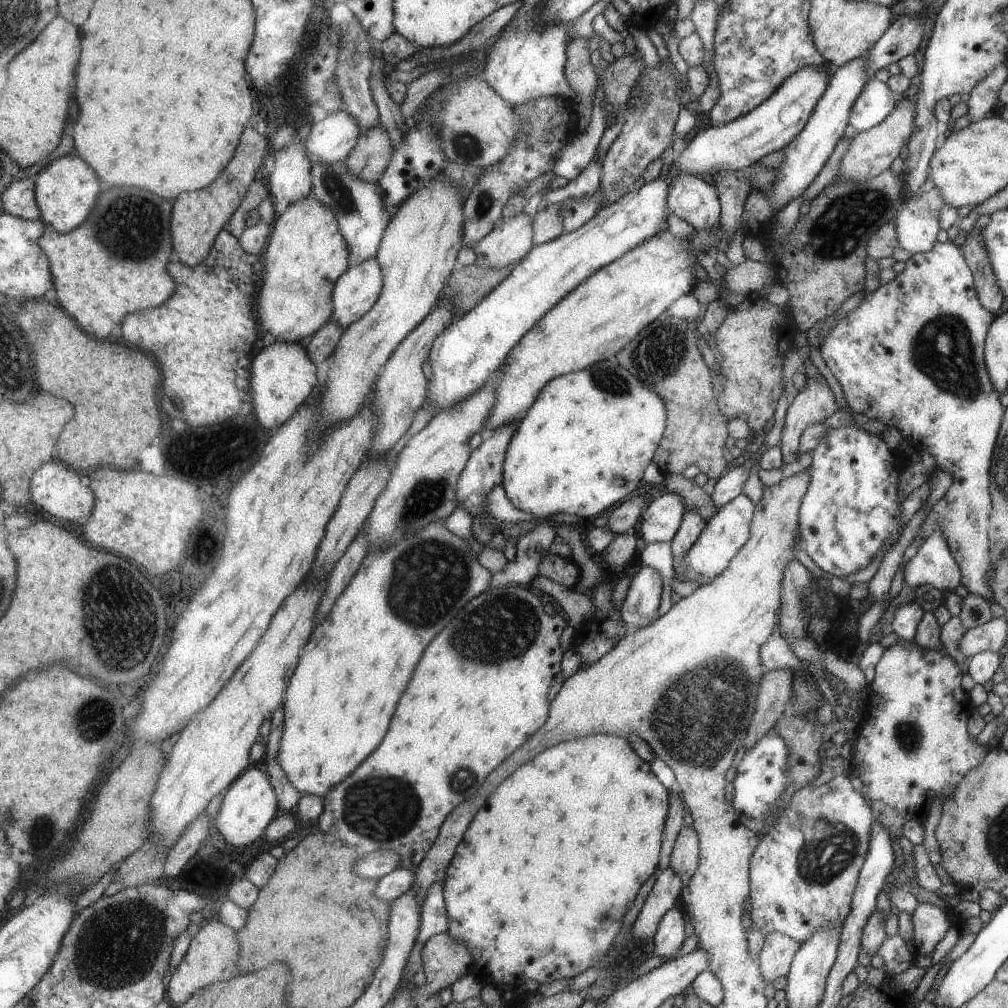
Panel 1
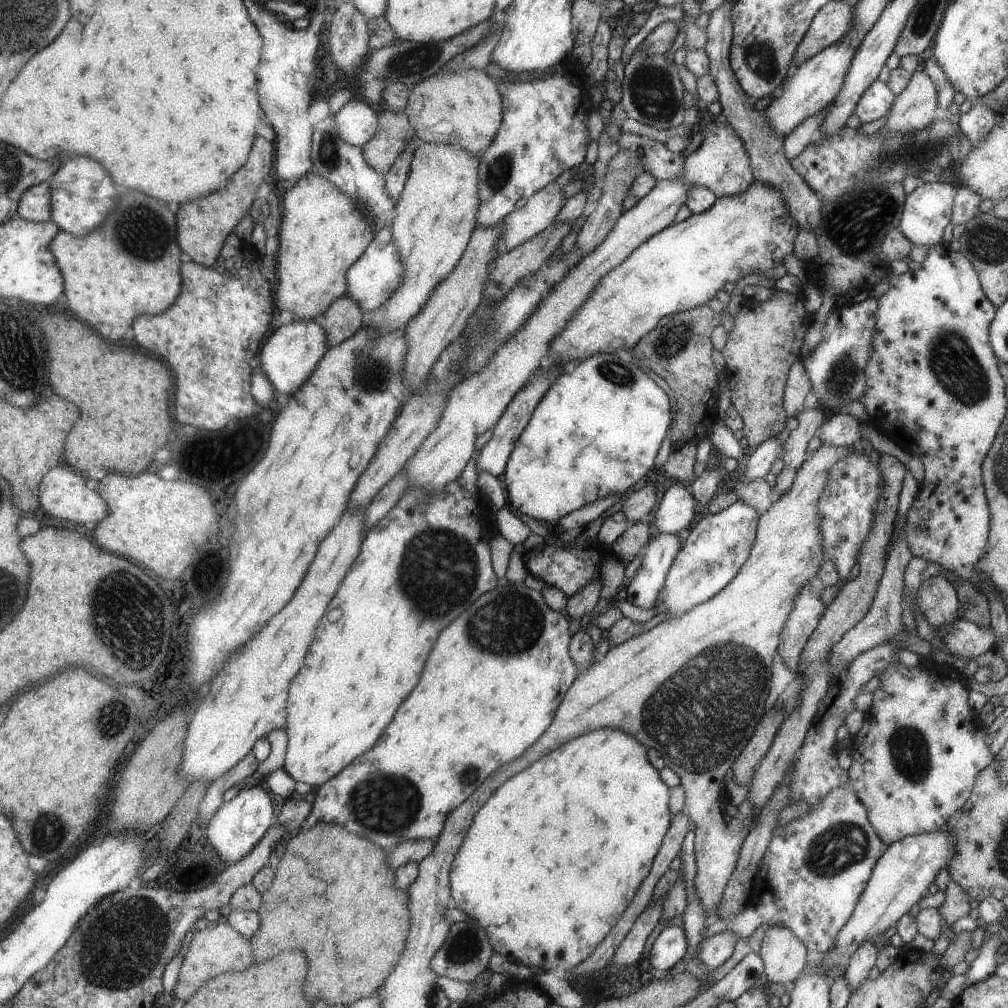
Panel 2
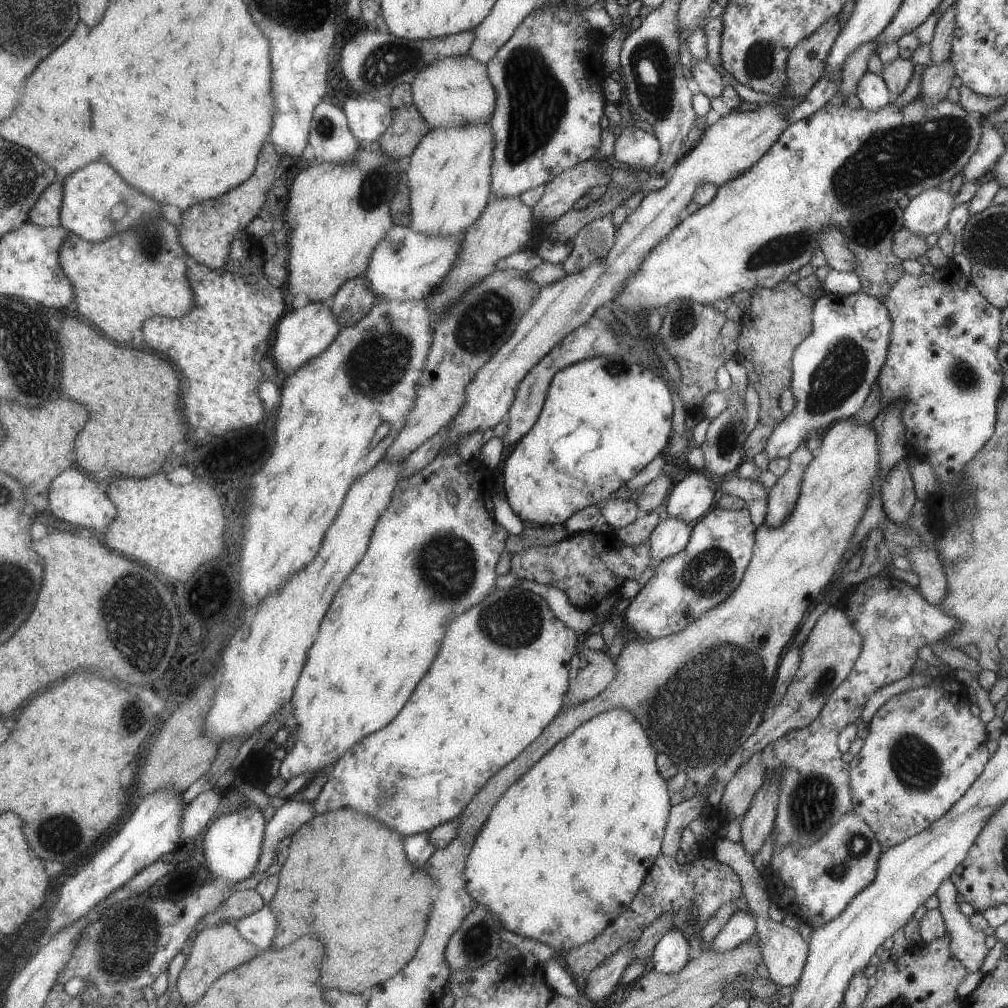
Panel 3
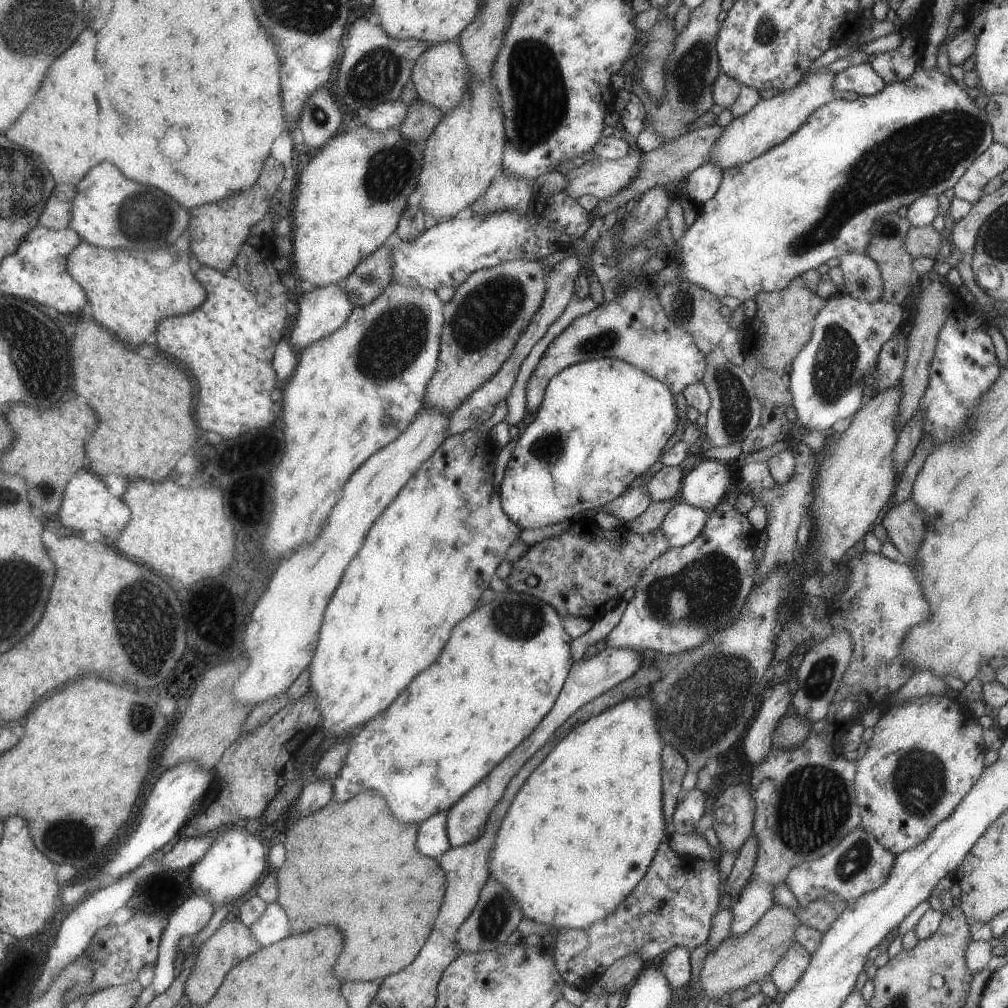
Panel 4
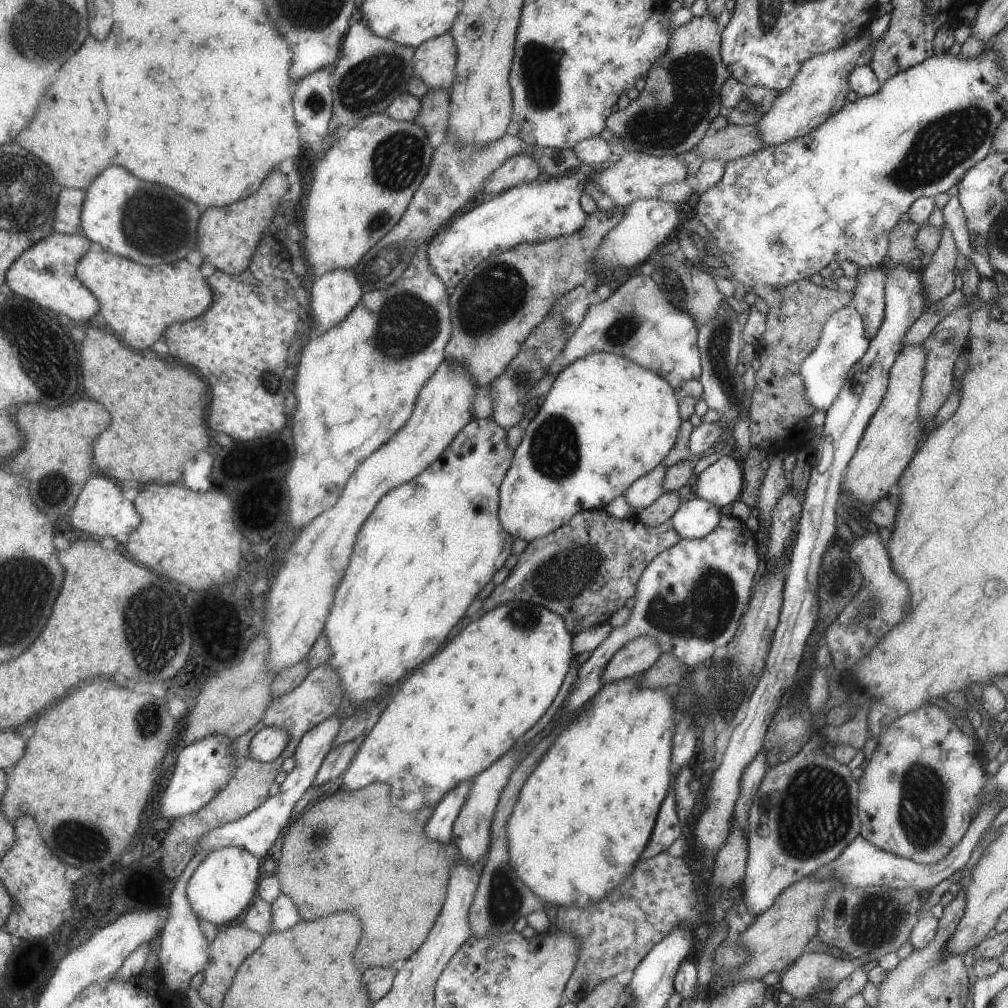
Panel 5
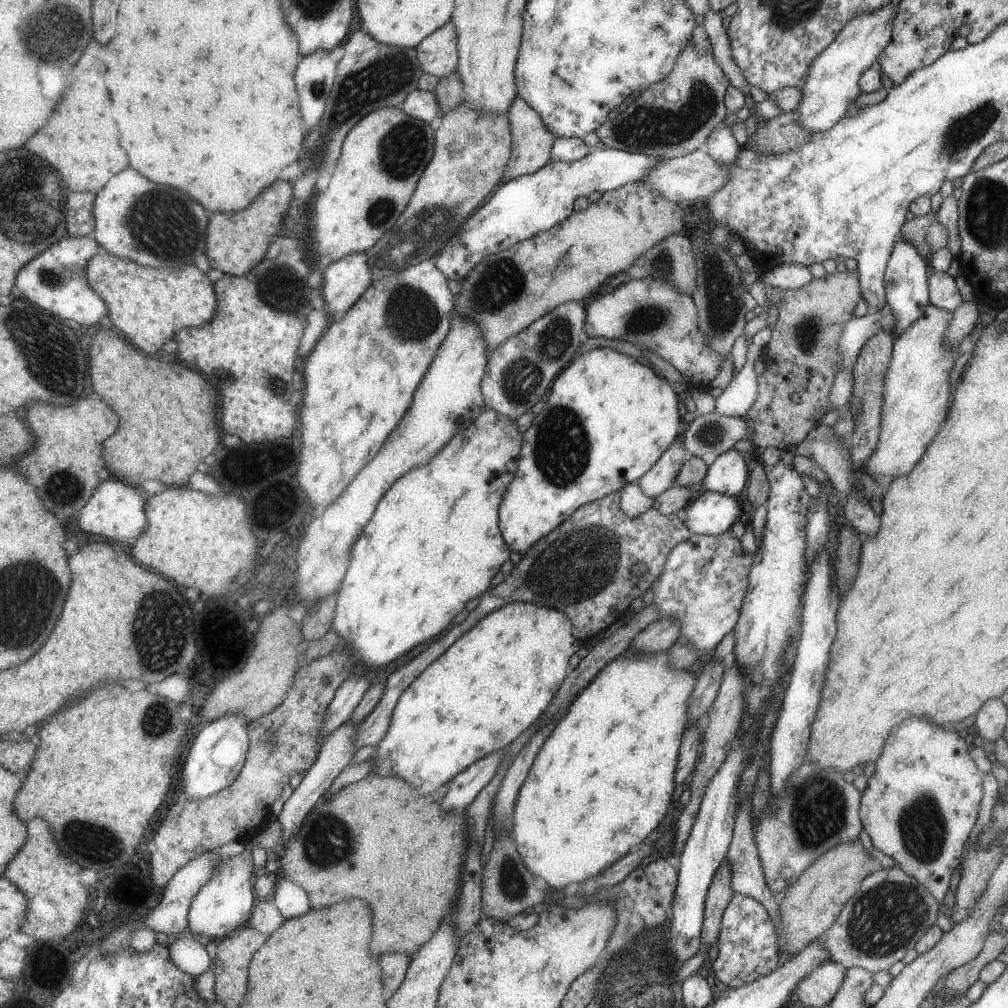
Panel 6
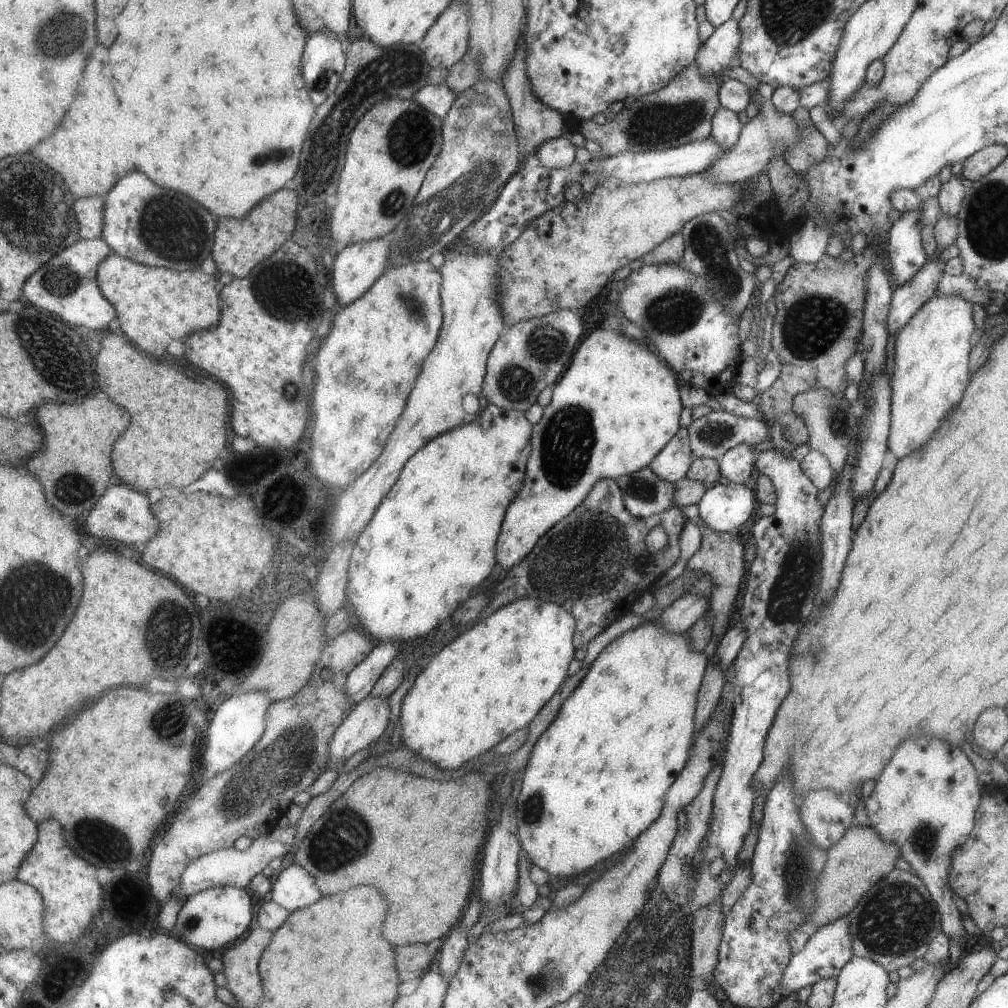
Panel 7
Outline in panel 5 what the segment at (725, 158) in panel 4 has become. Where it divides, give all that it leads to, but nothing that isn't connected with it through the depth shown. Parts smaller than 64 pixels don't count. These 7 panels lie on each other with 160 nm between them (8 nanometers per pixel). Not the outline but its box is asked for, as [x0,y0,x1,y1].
[755,29,871,146]

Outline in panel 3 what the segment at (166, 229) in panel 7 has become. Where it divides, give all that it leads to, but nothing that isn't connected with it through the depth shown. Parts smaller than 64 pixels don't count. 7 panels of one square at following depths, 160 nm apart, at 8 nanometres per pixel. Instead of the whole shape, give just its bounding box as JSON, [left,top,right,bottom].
[62,162,162,243]

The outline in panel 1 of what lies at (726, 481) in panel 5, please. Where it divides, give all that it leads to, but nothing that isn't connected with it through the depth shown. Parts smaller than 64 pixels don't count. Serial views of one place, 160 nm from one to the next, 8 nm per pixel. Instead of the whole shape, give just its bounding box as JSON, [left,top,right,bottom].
[637,493,687,544]

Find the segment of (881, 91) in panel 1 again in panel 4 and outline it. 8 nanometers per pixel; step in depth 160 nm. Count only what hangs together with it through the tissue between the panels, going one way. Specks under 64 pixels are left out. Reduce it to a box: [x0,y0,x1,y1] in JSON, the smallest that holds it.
[833,63,886,96]

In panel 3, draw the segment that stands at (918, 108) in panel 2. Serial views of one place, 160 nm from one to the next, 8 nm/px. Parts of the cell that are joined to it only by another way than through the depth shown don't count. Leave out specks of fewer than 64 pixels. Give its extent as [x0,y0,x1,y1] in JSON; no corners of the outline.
[917,59,954,103]

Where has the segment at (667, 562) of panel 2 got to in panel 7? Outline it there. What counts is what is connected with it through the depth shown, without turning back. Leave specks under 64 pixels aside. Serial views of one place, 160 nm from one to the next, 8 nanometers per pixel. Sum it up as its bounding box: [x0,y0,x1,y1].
[700,482,756,532]

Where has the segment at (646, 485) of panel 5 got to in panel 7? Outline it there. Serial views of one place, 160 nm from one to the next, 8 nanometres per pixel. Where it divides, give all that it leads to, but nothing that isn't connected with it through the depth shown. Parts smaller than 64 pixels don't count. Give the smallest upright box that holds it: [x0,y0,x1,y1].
[650,427,694,483]

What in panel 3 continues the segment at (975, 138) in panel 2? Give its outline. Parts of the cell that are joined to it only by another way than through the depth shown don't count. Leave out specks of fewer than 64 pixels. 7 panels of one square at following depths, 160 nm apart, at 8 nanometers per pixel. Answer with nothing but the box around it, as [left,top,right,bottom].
[962,125,1006,183]

